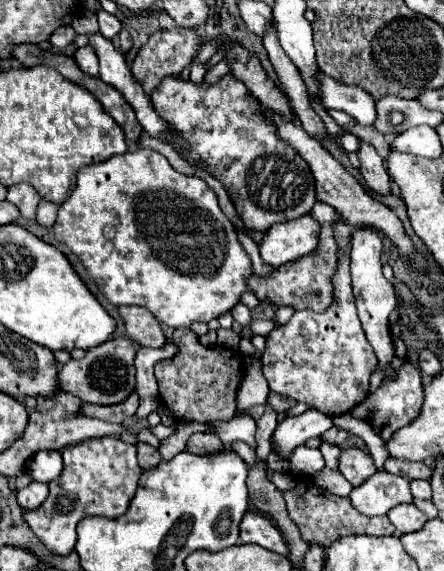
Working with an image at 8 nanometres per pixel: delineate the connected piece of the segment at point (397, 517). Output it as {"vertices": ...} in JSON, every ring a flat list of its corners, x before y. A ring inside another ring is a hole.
{"vertices":[[400,504,388,512,390,522,396,526,398,534,410,534,418,532,426,524,426,516,414,506,414,504]]}

